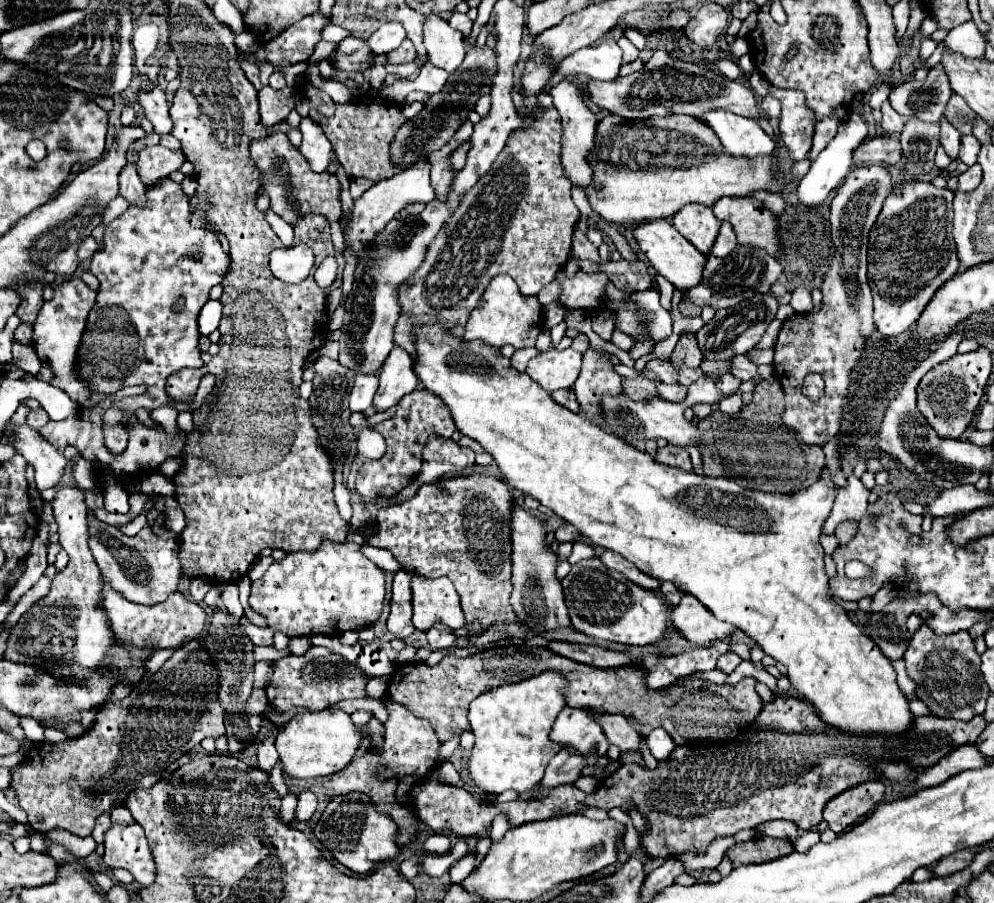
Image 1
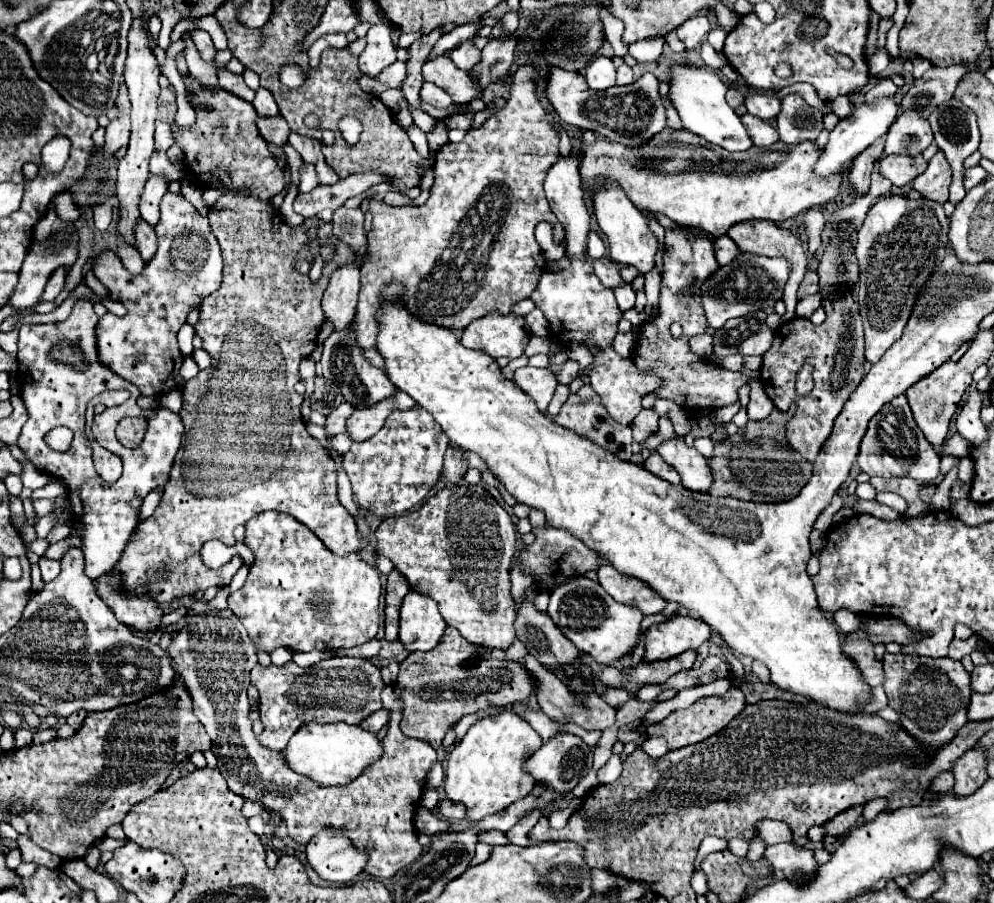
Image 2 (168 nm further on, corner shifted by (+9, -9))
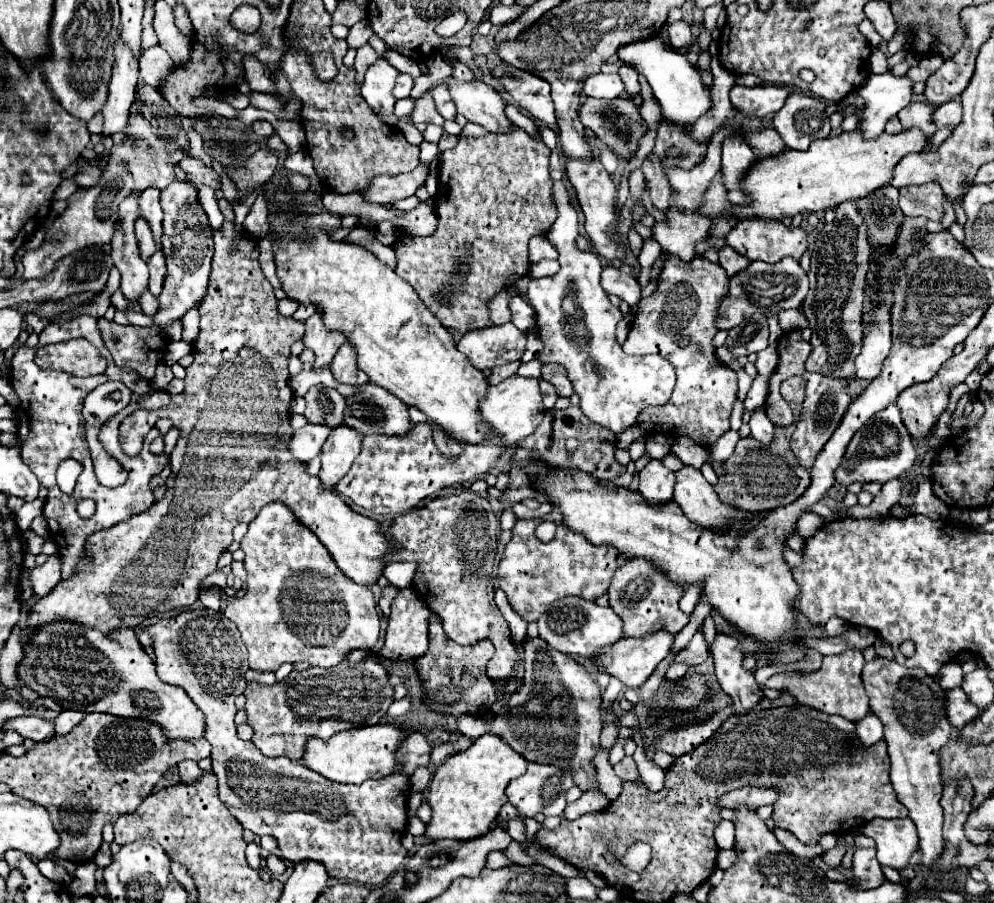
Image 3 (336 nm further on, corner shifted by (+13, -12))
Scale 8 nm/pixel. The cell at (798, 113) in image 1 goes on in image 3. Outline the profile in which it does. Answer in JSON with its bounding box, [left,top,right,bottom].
[773,94,831,150]

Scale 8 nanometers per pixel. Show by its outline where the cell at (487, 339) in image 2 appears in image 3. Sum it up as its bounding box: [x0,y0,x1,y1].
[457,322,525,370]

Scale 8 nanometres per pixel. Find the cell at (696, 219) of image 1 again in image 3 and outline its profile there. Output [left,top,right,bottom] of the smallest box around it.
[617,256,737,450]

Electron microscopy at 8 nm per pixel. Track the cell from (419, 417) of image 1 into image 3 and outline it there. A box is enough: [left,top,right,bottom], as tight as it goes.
[337,376,545,516]

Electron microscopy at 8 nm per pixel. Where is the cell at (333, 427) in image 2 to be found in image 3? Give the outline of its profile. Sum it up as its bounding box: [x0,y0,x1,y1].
[289,424,331,462]

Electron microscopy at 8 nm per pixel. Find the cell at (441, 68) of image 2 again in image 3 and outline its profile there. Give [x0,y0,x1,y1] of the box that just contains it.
[447,76,513,132]

